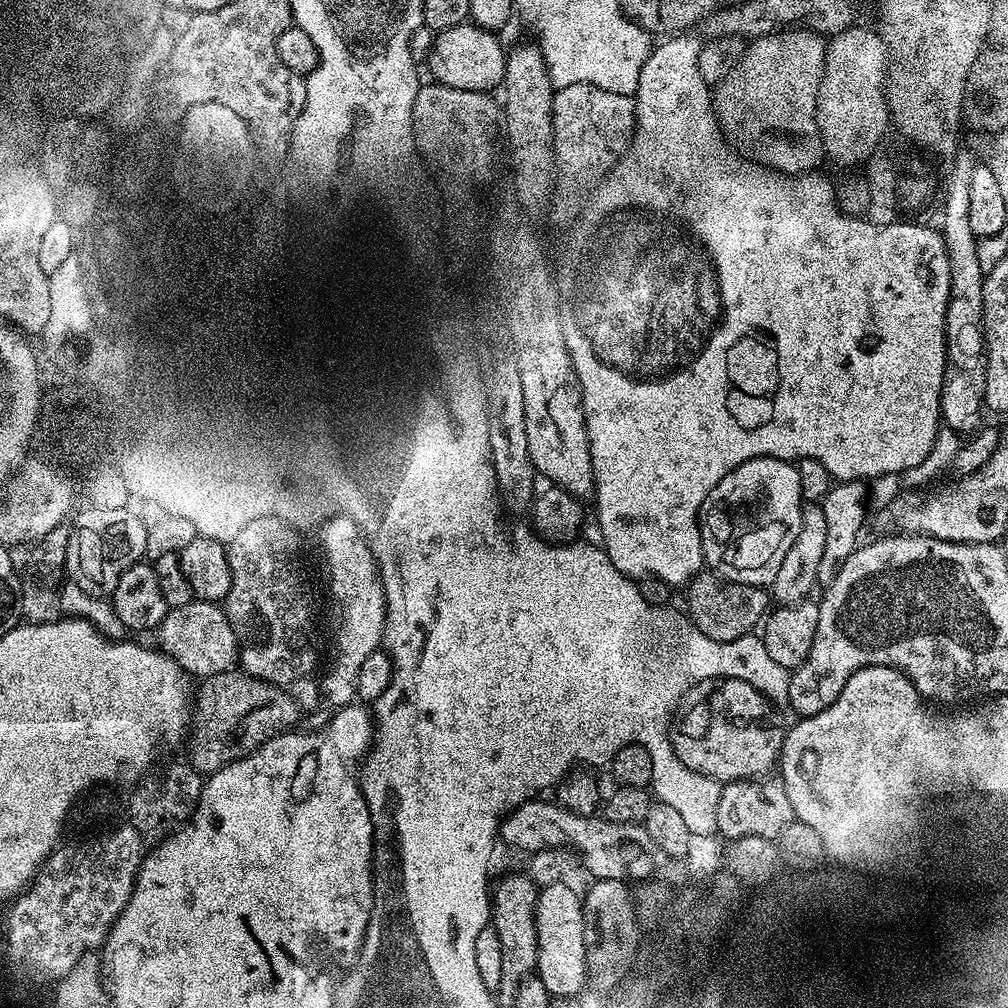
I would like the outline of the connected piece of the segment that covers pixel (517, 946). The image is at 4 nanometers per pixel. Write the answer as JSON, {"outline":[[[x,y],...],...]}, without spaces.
{"outline":[[[527,874],[504,876],[500,885],[495,885],[490,896],[490,928],[496,931],[496,944],[500,947],[500,992],[504,998],[511,998],[516,987],[527,976],[533,975],[538,958],[538,934],[535,930],[535,904],[537,885]]]}

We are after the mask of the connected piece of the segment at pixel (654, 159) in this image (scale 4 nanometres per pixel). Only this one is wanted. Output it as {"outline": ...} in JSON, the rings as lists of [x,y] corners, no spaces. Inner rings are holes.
{"outline":[[[676,34],[676,35],[673,35],[673,36],[672,36],[672,37],[671,37],[671,38],[664,38],[664,39],[668,39],[668,40],[664,40],[664,41],[662,41],[662,42],[661,42],[661,44],[659,44],[659,43],[657,43],[657,44],[656,44],[656,45],[655,45],[655,47],[653,47],[653,49],[652,49],[652,51],[651,51],[651,52],[649,52],[649,54],[648,54],[648,57],[647,57],[647,58],[646,58],[646,62],[645,62],[645,63],[644,63],[644,65],[643,65],[643,66],[642,66],[642,74],[641,74],[641,75],[640,75],[640,77],[639,77],[639,78],[638,78],[638,90],[637,90],[637,91],[636,91],[636,95],[635,95],[635,97],[634,97],[634,99],[635,99],[635,102],[636,102],[636,130],[635,130],[635,132],[633,132],[633,134],[632,134],[632,138],[631,138],[631,141],[630,141],[630,143],[629,143],[629,145],[628,145],[628,147],[627,147],[627,148],[625,148],[625,150],[624,150],[624,154],[623,154],[623,156],[621,156],[621,157],[620,157],[620,159],[619,159],[619,160],[617,160],[617,161],[616,161],[616,163],[615,163],[615,164],[613,164],[613,165],[611,165],[611,167],[609,167],[609,169],[608,169],[608,171],[607,171],[607,172],[605,172],[605,173],[603,173],[603,176],[602,176],[602,179],[601,179],[601,180],[600,180],[600,181],[599,181],[599,183],[597,183],[597,184],[596,184],[596,185],[595,185],[595,187],[593,187],[593,188],[592,188],[592,189],[591,189],[591,191],[589,191],[589,192],[588,192],[588,193],[587,193],[587,196],[586,196],[586,199],[585,199],[585,200],[584,200],[584,201],[583,201],[583,203],[581,203],[581,204],[580,204],[580,205],[579,205],[579,208],[578,208],[578,211],[577,211],[577,212],[576,212],[576,213],[575,213],[575,216],[574,216],[574,219],[573,219],[573,220],[572,220],[572,221],[571,221],[571,224],[570,224],[570,227],[569,227],[569,228],[568,228],[568,229],[567,229],[567,231],[568,231],[568,230],[569,230],[569,232],[568,232],[568,237],[566,237],[566,238],[565,238],[565,240],[564,240],[564,249],[562,249],[562,250],[561,250],[561,252],[560,252],[560,257],[558,257],[558,258],[557,258],[557,260],[554,260],[554,279],[555,279],[555,281],[556,281],[556,293],[557,293],[557,294],[558,294],[558,298],[559,298],[559,299],[560,299],[560,322],[561,322],[561,324],[562,324],[562,338],[566,338],[566,350],[567,350],[567,351],[568,351],[568,353],[569,353],[569,354],[570,354],[570,358],[571,358],[571,359],[572,359],[572,361],[573,361],[573,362],[574,362],[574,370],[575,370],[575,371],[576,371],[576,373],[577,373],[577,374],[578,374],[578,382],[579,382],[579,383],[580,383],[580,389],[581,389],[581,390],[582,390],[582,410],[583,410],[583,411],[584,411],[584,417],[585,417],[585,418],[586,418],[586,434],[587,434],[587,435],[588,435],[588,437],[589,437],[589,438],[590,438],[590,458],[591,458],[591,459],[592,459],[592,465],[593,465],[593,466],[594,466],[594,482],[595,482],[595,483],[596,483],[596,491],[595,491],[595,493],[594,493],[594,501],[595,501],[595,500],[596,500],[596,520],[597,520],[597,522],[598,522],[598,523],[600,523],[600,536],[601,536],[601,538],[600,538],[600,537],[599,537],[599,539],[600,539],[600,540],[601,540],[601,541],[602,541],[602,544],[603,544],[603,547],[604,547],[604,548],[605,548],[605,549],[606,549],[606,551],[607,551],[607,554],[608,554],[608,557],[609,557],[609,558],[610,558],[610,562],[614,562],[614,566],[615,566],[615,567],[616,567],[616,568],[617,568],[617,570],[619,570],[619,571],[620,571],[620,572],[621,572],[621,573],[622,573],[622,574],[626,574],[626,575],[627,575],[627,576],[630,576],[630,577],[633,577],[633,578],[643,578],[643,577],[645,577],[645,576],[657,576],[657,577],[658,577],[658,578],[662,578],[662,580],[663,580],[663,581],[664,581],[664,582],[666,582],[666,583],[667,583],[667,584],[671,584],[671,585],[673,585],[673,586],[679,586],[679,584],[680,584],[680,586],[684,586],[684,585],[687,585],[687,583],[688,583],[688,581],[689,581],[689,580],[691,580],[691,579],[692,579],[692,577],[693,577],[693,576],[695,576],[695,575],[696,575],[696,573],[697,573],[697,572],[699,572],[699,571],[701,571],[701,569],[703,569],[703,568],[704,568],[704,567],[705,567],[705,563],[704,563],[704,551],[703,551],[703,550],[702,550],[702,542],[701,542],[701,541],[700,541],[700,522],[699,522],[699,519],[698,519],[698,517],[699,517],[699,514],[700,514],[700,507],[701,507],[701,506],[702,506],[702,502],[706,502],[706,494],[710,494],[710,490],[714,490],[714,486],[718,486],[718,482],[722,482],[722,478],[726,478],[726,474],[730,474],[730,470],[734,470],[734,469],[735,469],[735,468],[736,468],[736,467],[738,467],[738,466],[739,466],[739,464],[741,464],[741,463],[742,463],[742,462],[746,462],[746,461],[747,461],[747,460],[753,460],[753,459],[754,459],[754,458],[758,458],[758,457],[759,457],[759,456],[769,456],[769,457],[770,457],[770,458],[778,458],[778,459],[779,459],[779,460],[787,460],[787,461],[789,461],[789,462],[799,462],[799,461],[801,461],[801,460],[805,460],[805,459],[806,459],[806,458],[818,458],[818,462],[822,462],[822,466],[826,466],[826,470],[830,470],[830,474],[831,474],[831,475],[832,475],[832,478],[833,478],[833,481],[836,481],[836,482],[839,482],[839,481],[841,481],[841,480],[863,480],[863,481],[865,481],[865,482],[868,482],[868,481],[871,481],[871,479],[870,479],[870,478],[871,478],[871,476],[892,476],[892,475],[893,475],[893,476],[892,476],[892,477],[895,477],[895,476],[896,476],[896,475],[897,475],[897,474],[899,474],[899,473],[902,473],[902,472],[905,472],[905,471],[906,471],[906,470],[910,470],[910,469],[911,469],[911,468],[913,468],[913,467],[914,467],[914,466],[918,466],[918,462],[922,462],[922,458],[926,458],[926,454],[930,454],[930,450],[931,450],[931,449],[932,449],[932,447],[933,447],[933,446],[934,446],[934,442],[935,442],[935,441],[936,441],[936,434],[937,434],[937,432],[939,432],[939,431],[940,431],[940,429],[941,429],[941,427],[942,427],[942,417],[941,417],[941,414],[940,414],[940,391],[941,391],[941,390],[942,390],[942,382],[943,382],[943,381],[944,381],[944,319],[945,319],[945,318],[946,318],[946,310],[947,310],[947,309],[948,309],[948,297],[949,297],[949,296],[951,296],[951,295],[952,295],[952,287],[951,287],[951,286],[950,286],[950,262],[949,262],[949,261],[948,261],[948,260],[947,260],[947,250],[946,250],[946,246],[945,246],[945,245],[944,245],[944,242],[943,242],[943,238],[942,238],[942,236],[941,236],[941,233],[940,233],[940,232],[939,232],[939,231],[937,231],[937,229],[936,229],[936,228],[935,228],[935,227],[933,227],[933,229],[932,229],[932,228],[927,228],[927,226],[926,226],[926,225],[924,225],[924,224],[903,224],[903,222],[897,222],[897,223],[894,223],[894,224],[875,224],[875,223],[874,223],[874,222],[870,222],[870,221],[869,221],[869,220],[867,220],[867,218],[861,218],[861,217],[858,217],[858,216],[847,216],[847,214],[845,214],[845,213],[844,213],[844,212],[843,212],[843,210],[842,210],[842,209],[841,209],[841,208],[840,208],[840,207],[838,207],[838,206],[837,206],[837,204],[836,204],[836,190],[835,190],[835,187],[834,187],[834,184],[833,184],[833,181],[832,181],[832,180],[831,180],[831,179],[829,179],[829,180],[827,180],[827,178],[826,178],[826,177],[824,177],[824,176],[819,176],[819,175],[820,175],[820,174],[821,174],[821,173],[820,173],[820,172],[819,172],[819,171],[816,171],[816,170],[813,170],[813,171],[811,171],[811,172],[797,172],[797,173],[795,173],[795,174],[793,174],[793,173],[790,173],[790,172],[776,172],[776,171],[775,171],[775,170],[774,170],[774,169],[772,169],[772,168],[767,168],[767,167],[766,167],[766,166],[762,166],[762,165],[761,165],[761,164],[755,164],[755,162],[754,162],[754,161],[752,161],[752,160],[747,160],[747,159],[746,159],[746,158],[745,158],[745,156],[742,156],[742,155],[740,155],[740,153],[739,153],[739,152],[737,152],[737,151],[736,151],[736,149],[735,149],[735,148],[733,148],[733,147],[732,147],[732,145],[731,145],[731,144],[729,144],[729,142],[728,142],[728,140],[727,140],[727,138],[726,138],[726,137],[724,137],[724,134],[723,134],[723,132],[721,132],[721,130],[720,130],[720,123],[719,123],[719,122],[717,122],[717,120],[716,120],[716,110],[715,110],[715,107],[714,107],[714,92],[713,92],[713,89],[712,89],[712,88],[711,88],[711,87],[710,87],[710,86],[709,86],[709,84],[708,84],[708,83],[707,83],[707,82],[706,82],[706,81],[705,81],[705,80],[704,80],[704,79],[703,79],[703,78],[702,78],[702,73],[701,73],[701,72],[700,72],[700,71],[699,71],[699,70],[698,70],[698,50],[699,50],[699,49],[700,49],[700,46],[701,46],[701,43],[702,43],[702,40],[701,40],[701,37],[700,37],[700,36],[699,36],[699,35],[697,35],[697,36],[698,36],[698,37],[696,37],[696,36],[688,36],[688,35],[692,35],[692,34]]]}

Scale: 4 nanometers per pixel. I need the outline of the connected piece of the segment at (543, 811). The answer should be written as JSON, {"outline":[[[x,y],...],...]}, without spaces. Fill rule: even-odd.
{"outline":[[[529,798],[517,804],[501,819],[498,829],[499,839],[504,839],[512,848],[521,848],[524,854],[541,852],[544,848],[567,848],[574,853],[575,859],[589,872],[589,877],[598,880],[623,880],[625,882],[643,882],[645,880],[662,880],[672,882],[676,876],[675,859],[659,844],[650,838],[643,823],[610,821],[603,814],[580,816],[559,803],[541,798]]]}

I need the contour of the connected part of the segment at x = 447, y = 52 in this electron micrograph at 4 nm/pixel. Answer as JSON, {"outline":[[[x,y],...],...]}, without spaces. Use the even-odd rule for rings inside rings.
{"outline":[[[465,22],[458,26],[450,26],[450,30],[442,30],[434,36],[434,60],[444,67],[442,82],[458,90],[491,93],[492,88],[499,89],[504,83],[506,70],[506,48],[500,45],[495,31],[480,28],[477,24]]]}

